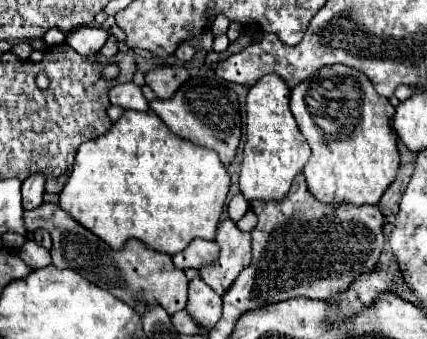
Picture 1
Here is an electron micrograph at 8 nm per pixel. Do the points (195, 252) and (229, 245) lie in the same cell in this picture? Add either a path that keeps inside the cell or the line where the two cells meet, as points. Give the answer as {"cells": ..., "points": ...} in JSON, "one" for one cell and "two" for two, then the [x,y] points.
{"cells":"two","points":[[199,270],[199,268],[202,267],[202,265],[210,264],[213,260],[217,259],[219,247],[217,246],[217,243],[214,240]]}

